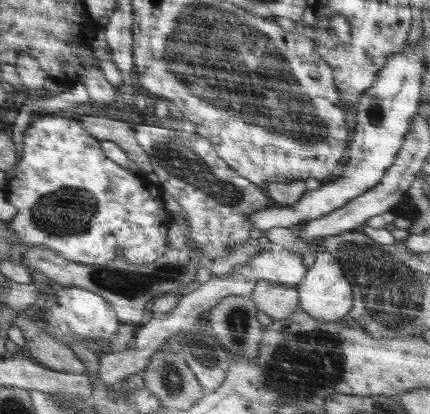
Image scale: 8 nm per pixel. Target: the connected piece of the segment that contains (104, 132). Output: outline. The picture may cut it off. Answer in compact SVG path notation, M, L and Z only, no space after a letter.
M73 115L74 119L80 121L84 129L91 133L97 140L105 139L119 144L121 148L143 170L143 175L153 178L153 167L148 154L138 145L135 138L135 129L124 121L111 119L106 115L89 115L78 117Z

